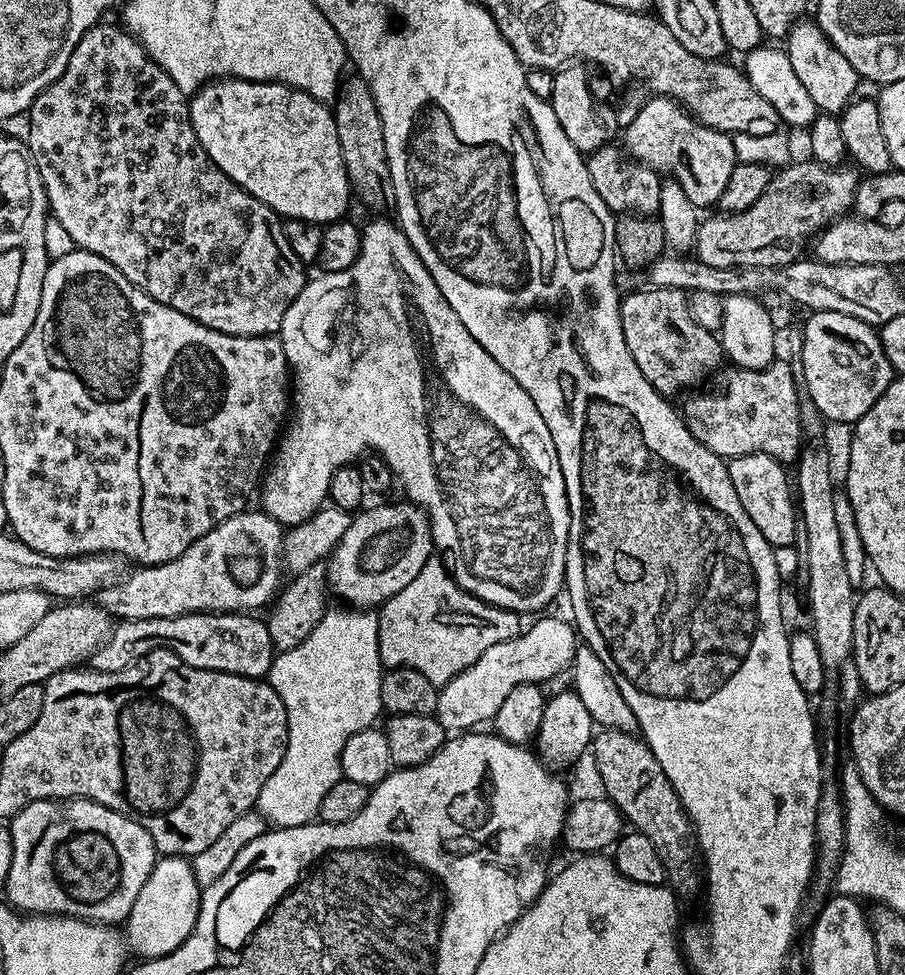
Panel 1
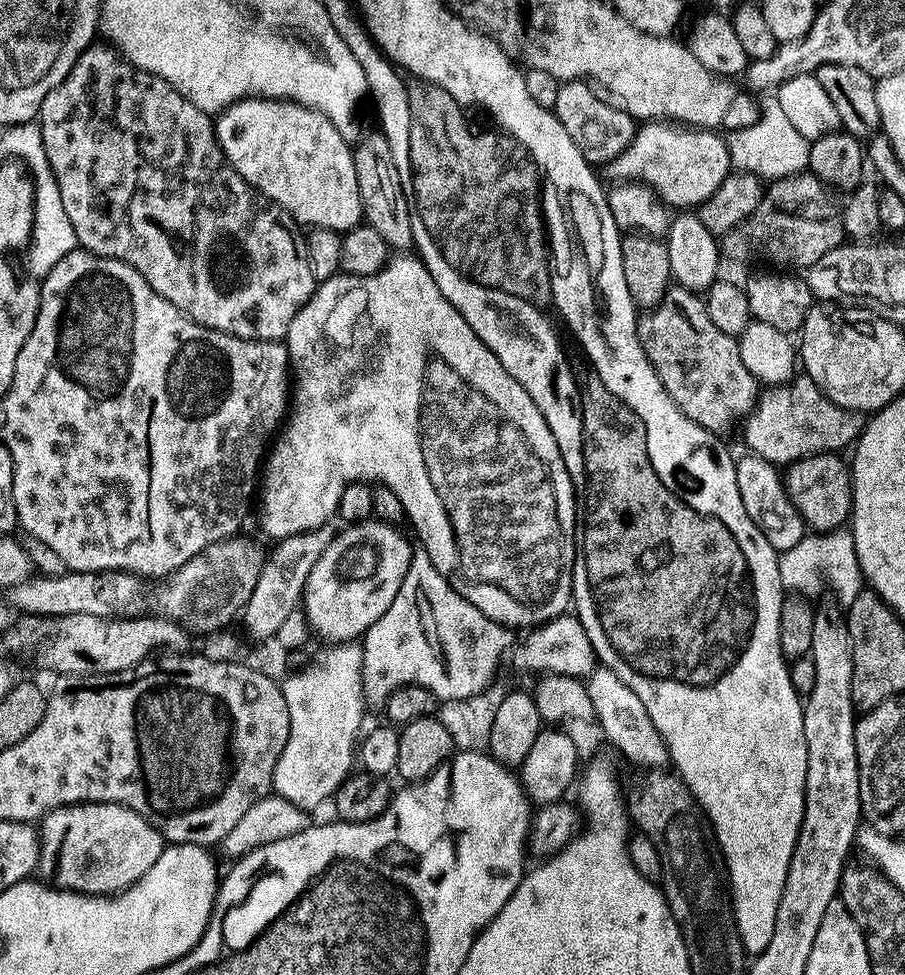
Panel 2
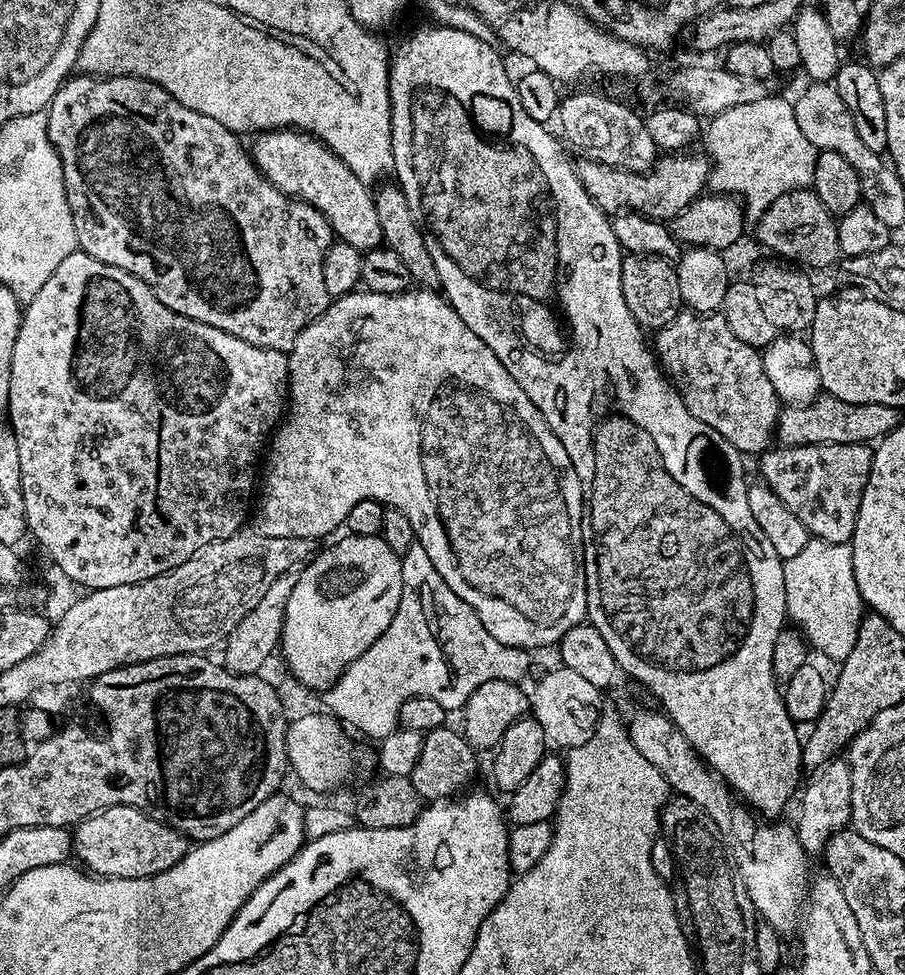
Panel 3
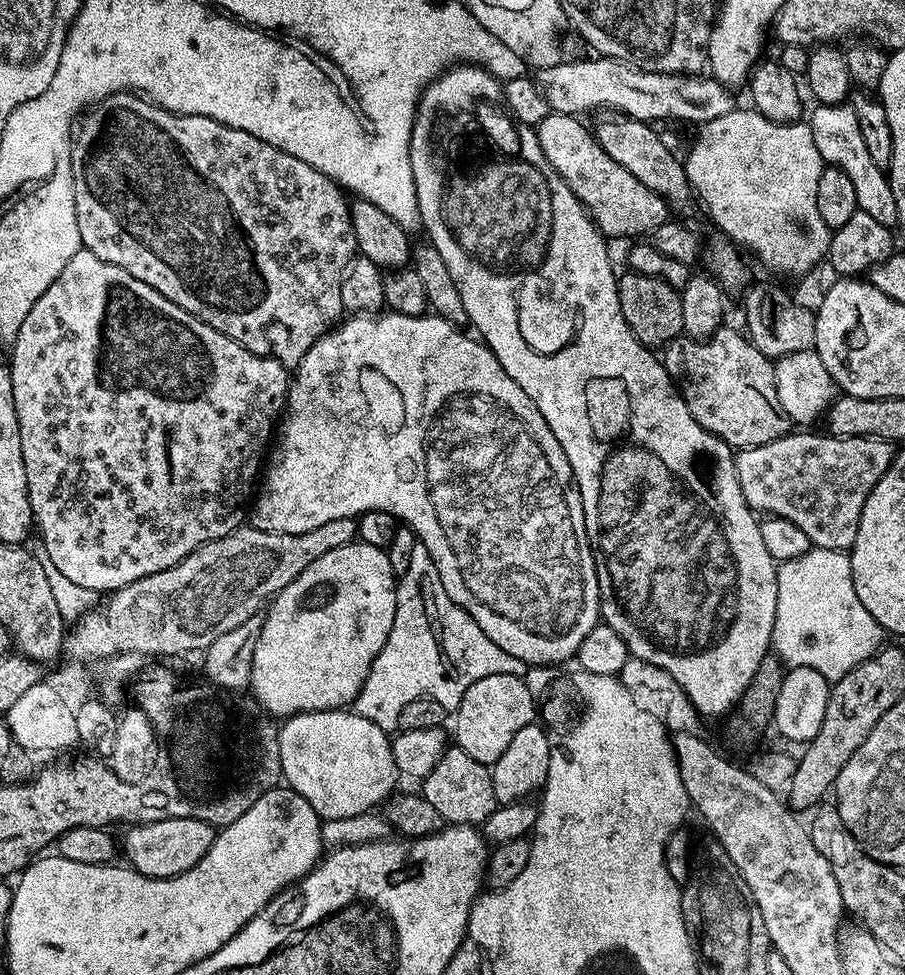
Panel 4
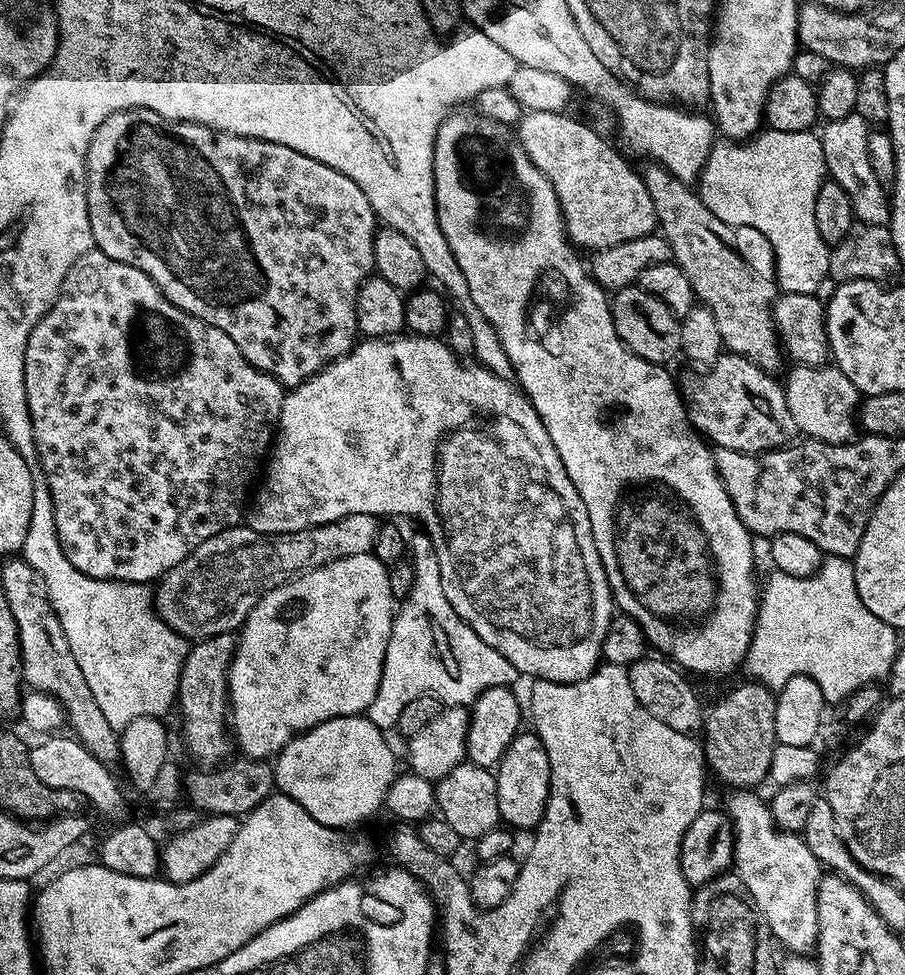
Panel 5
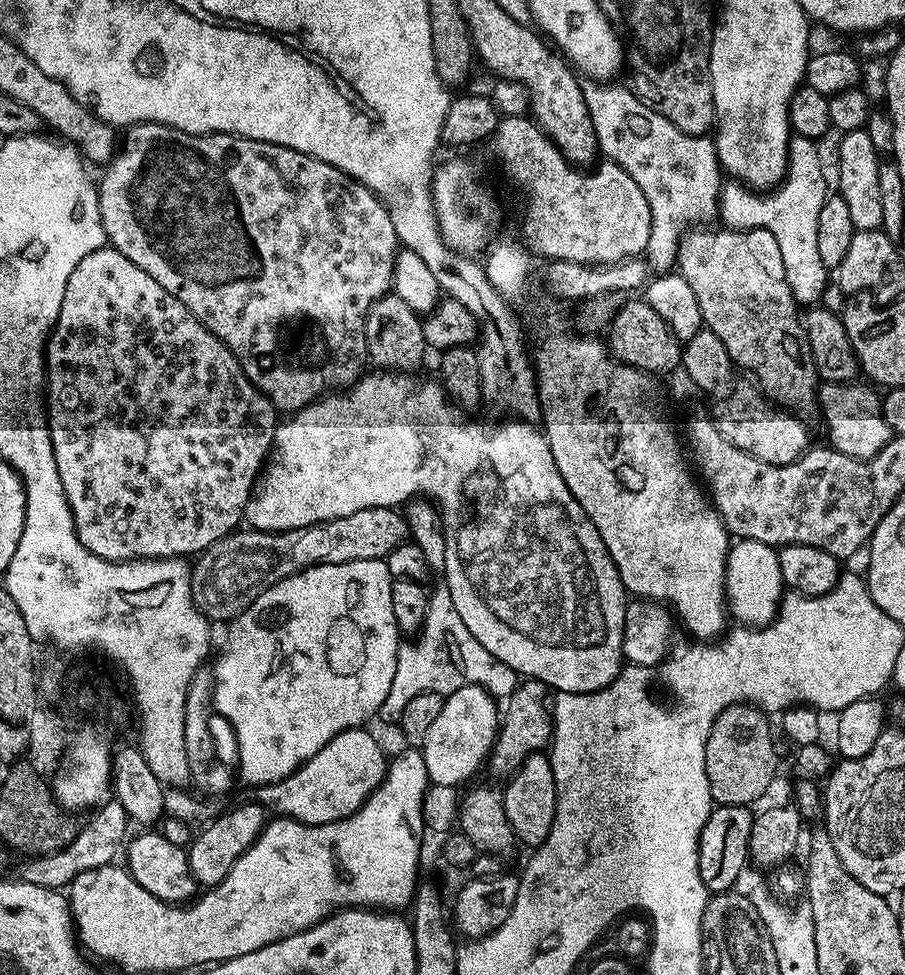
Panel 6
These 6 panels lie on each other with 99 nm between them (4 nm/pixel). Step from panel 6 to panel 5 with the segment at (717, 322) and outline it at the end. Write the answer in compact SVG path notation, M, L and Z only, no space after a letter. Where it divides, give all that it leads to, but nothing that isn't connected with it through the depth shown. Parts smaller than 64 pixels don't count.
M648 162L645 165L642 175L654 202L659 235L670 242L672 259L682 274L686 274L697 301L714 314L724 348L742 358L750 358L750 362L762 370L779 373L782 345L772 322L772 303L778 295L773 273L769 269L767 272L764 268L755 268L740 253L736 245L737 229L722 222L722 218L714 218L685 181L674 178L674 174L660 164Z

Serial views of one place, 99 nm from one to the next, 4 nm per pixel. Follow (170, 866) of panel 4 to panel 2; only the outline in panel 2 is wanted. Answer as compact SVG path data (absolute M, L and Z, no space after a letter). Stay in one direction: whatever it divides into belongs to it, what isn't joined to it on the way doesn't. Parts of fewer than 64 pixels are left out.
M69 804L66 808L56 808L39 821L38 835L39 879L51 887L62 888L66 892L81 892L87 896L114 896L117 892L125 892L130 885L138 883L142 874L154 866L154 862L158 862L166 847L164 837L153 824L120 804Z

